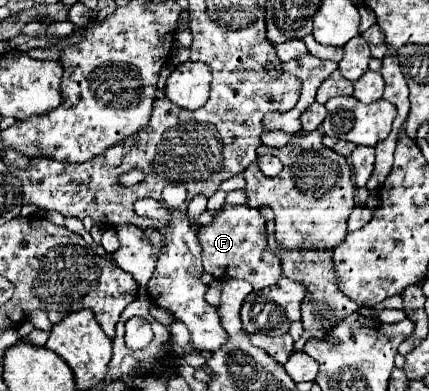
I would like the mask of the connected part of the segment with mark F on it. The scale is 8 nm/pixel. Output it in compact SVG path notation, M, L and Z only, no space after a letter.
M223 204L219 214L213 216L213 222L197 230L199 244L203 248L203 268L217 280L241 278L251 282L253 290L271 288L281 278L281 258L273 254L267 246L265 220L259 210L249 206L231 206Z

